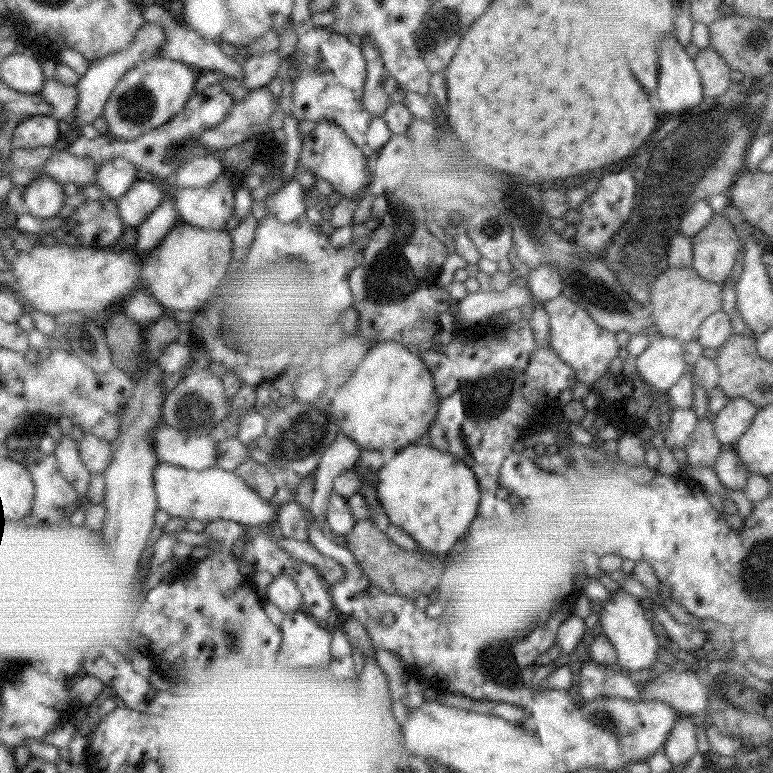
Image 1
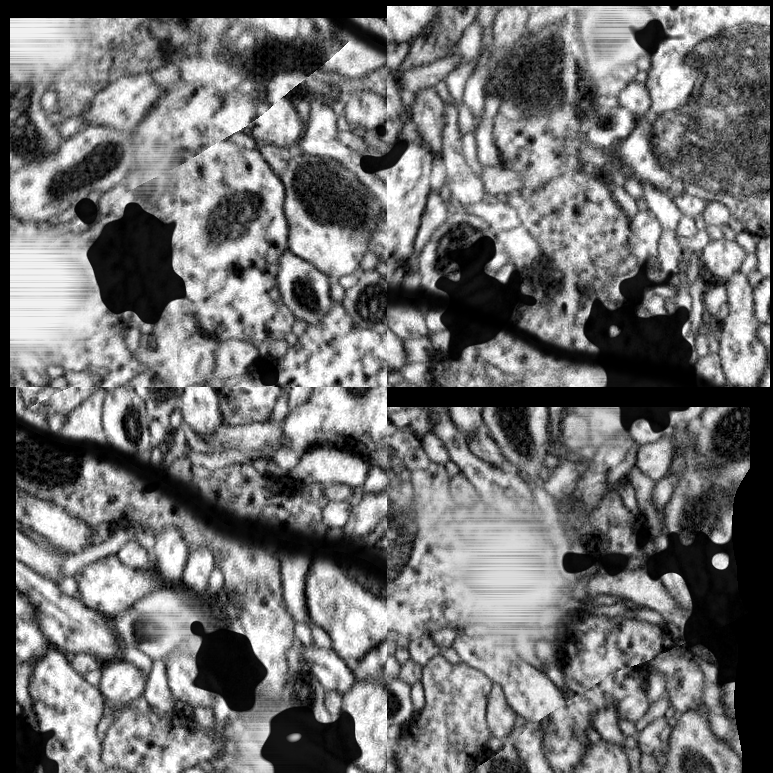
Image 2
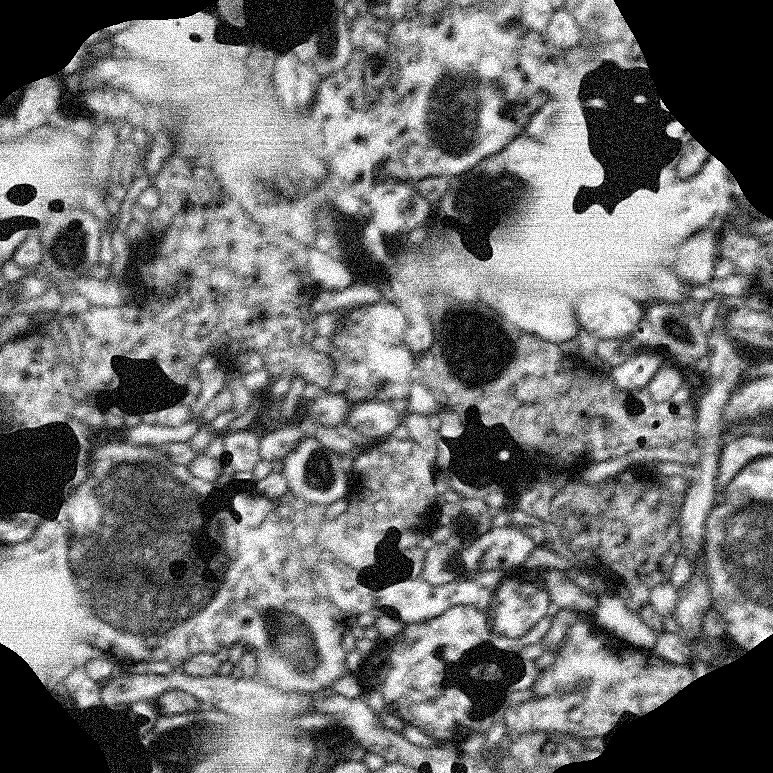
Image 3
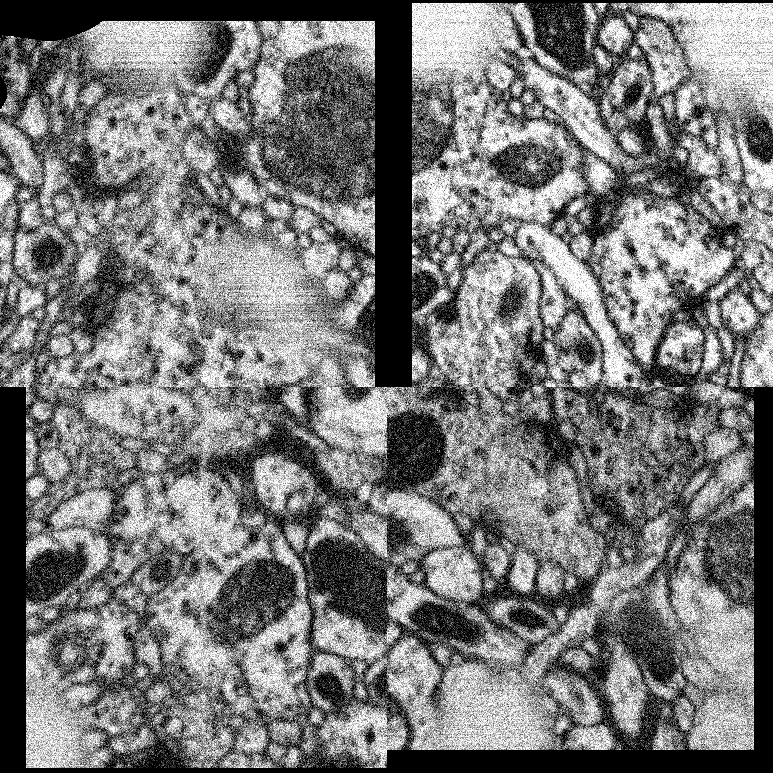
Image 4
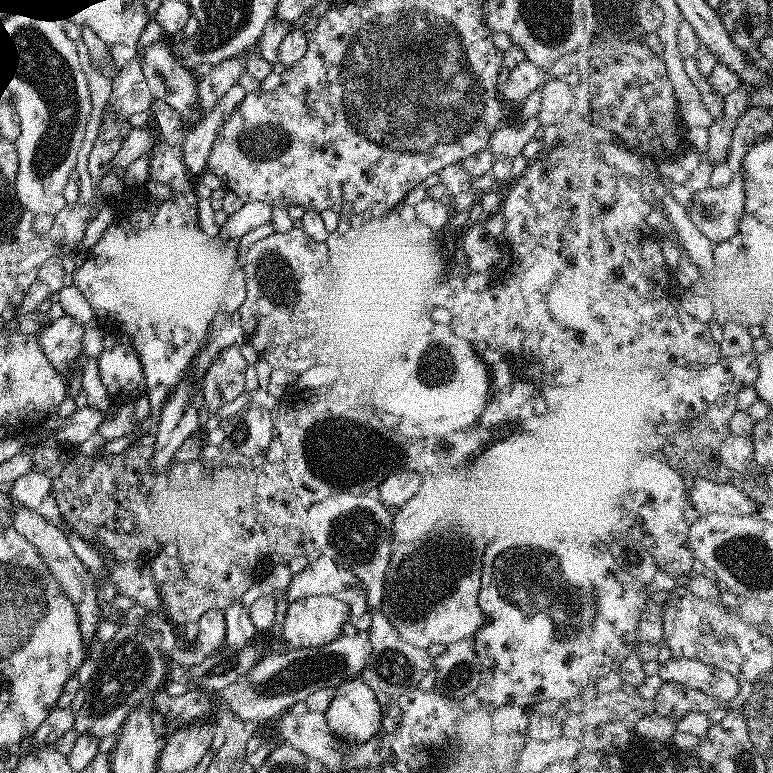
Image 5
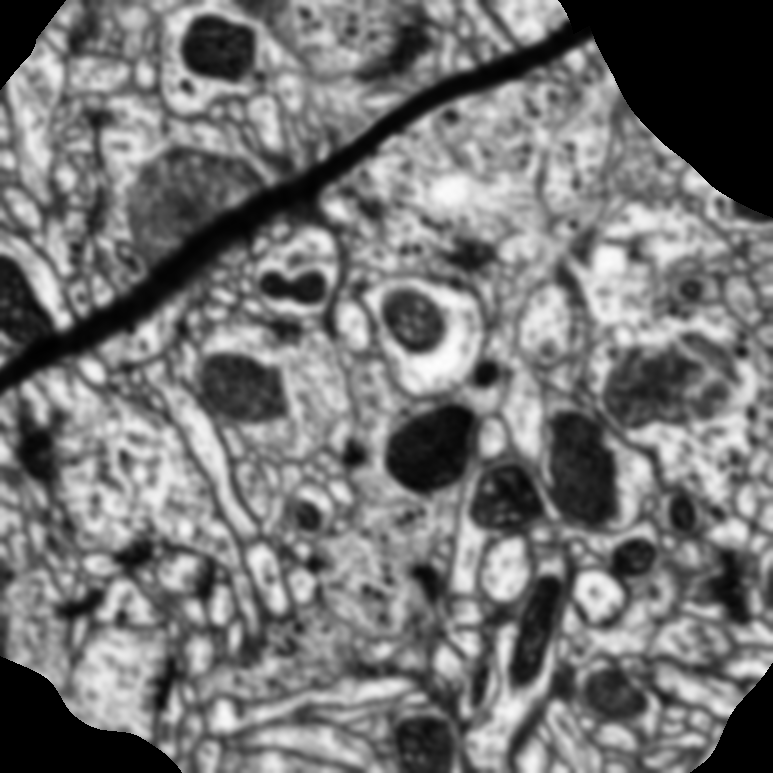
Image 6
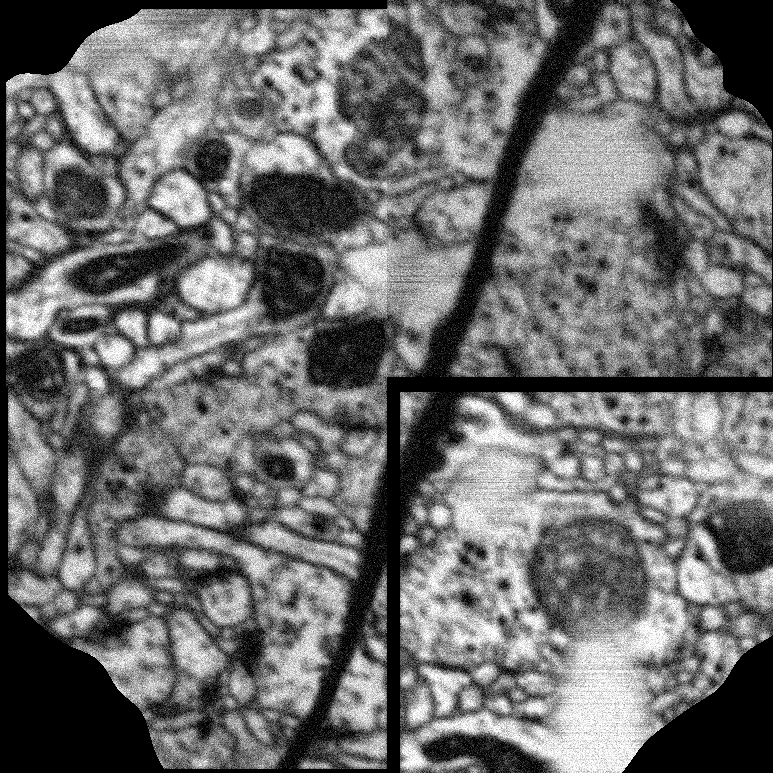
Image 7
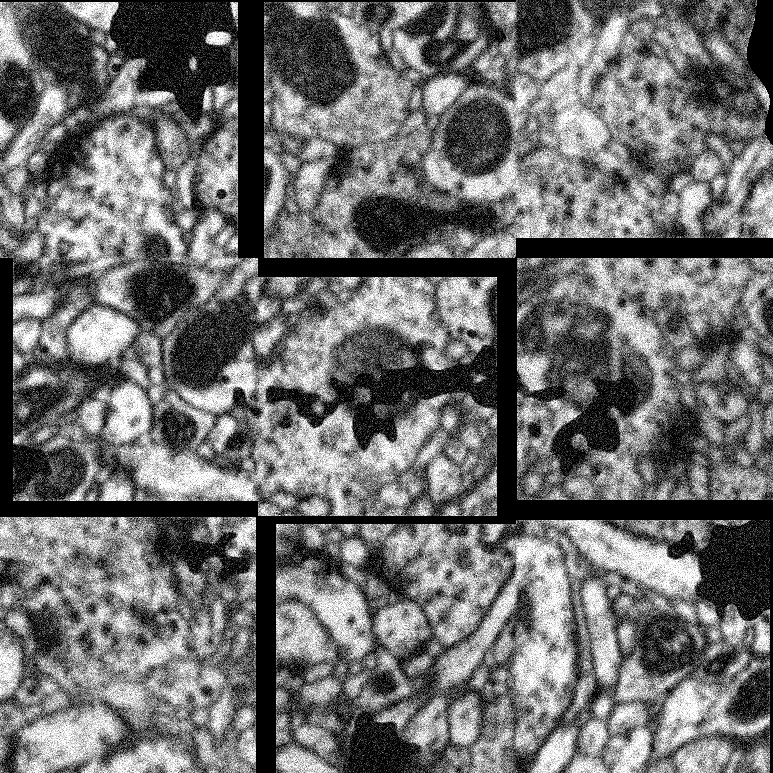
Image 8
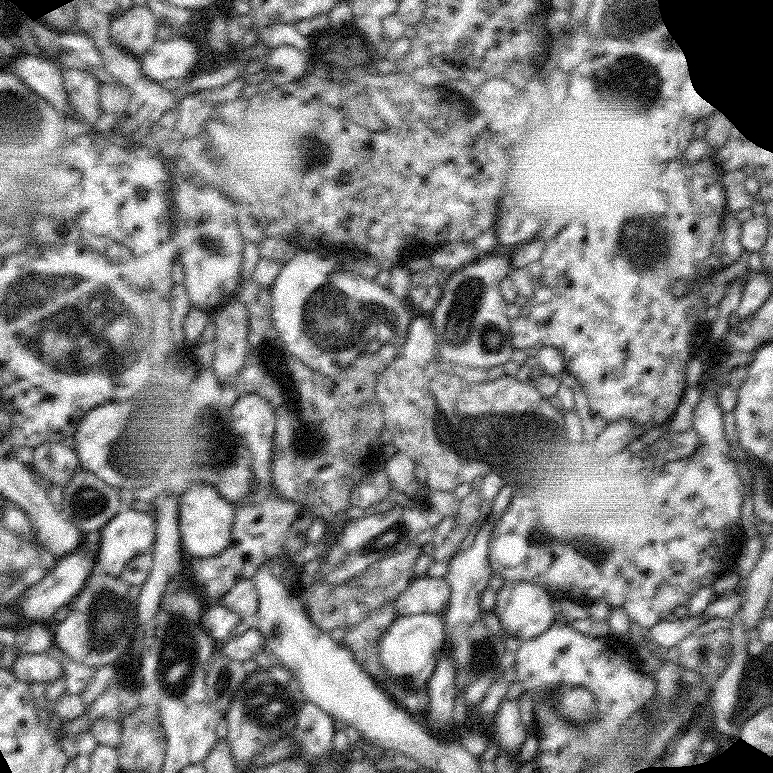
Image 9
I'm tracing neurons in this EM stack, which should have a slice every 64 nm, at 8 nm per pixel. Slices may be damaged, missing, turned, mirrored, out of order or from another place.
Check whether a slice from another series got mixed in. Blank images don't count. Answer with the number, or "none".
1

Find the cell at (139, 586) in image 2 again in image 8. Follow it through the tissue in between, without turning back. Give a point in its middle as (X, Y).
(95, 340)

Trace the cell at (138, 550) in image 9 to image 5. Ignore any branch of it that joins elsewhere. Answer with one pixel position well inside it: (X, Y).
(354, 716)

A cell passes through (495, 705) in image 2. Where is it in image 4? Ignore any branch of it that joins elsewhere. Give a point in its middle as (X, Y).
(552, 305)

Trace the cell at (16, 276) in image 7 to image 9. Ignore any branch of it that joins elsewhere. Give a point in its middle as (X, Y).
(143, 747)

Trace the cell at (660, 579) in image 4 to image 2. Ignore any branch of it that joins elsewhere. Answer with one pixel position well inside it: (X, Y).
(295, 569)

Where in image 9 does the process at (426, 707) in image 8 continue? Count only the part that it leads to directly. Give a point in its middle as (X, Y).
(408, 650)

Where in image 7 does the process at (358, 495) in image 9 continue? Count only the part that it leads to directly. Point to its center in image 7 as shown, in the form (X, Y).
(328, 437)

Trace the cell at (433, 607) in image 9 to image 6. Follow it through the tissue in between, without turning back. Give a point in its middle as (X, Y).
(301, 582)

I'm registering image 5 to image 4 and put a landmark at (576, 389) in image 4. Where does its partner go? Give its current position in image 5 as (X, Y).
(184, 435)

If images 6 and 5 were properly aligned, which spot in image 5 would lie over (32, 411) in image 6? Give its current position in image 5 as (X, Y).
(148, 168)

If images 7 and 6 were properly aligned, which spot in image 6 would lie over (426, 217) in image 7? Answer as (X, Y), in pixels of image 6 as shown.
(549, 349)

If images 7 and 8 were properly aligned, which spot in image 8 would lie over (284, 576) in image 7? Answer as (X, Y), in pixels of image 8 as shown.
(459, 608)

